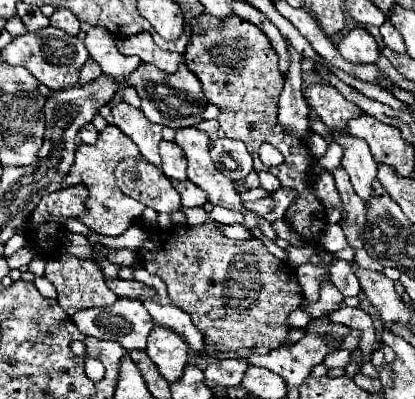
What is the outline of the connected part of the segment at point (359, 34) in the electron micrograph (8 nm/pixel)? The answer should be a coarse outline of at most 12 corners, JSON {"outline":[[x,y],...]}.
{"outline":[[363,27],[345,35],[337,49],[351,63],[375,63],[375,37]]}

